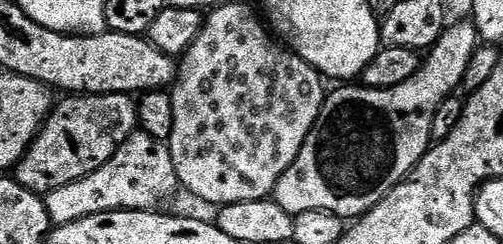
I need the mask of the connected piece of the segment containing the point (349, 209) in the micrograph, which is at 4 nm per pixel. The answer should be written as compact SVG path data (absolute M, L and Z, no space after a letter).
M473 21L458 22L447 25L440 40L431 46L419 65L418 71L404 84L396 84L396 88L383 90L367 90L361 84L342 84L339 90L325 95L322 111L308 136L304 140L304 148L300 148L300 156L280 176L272 198L289 214L303 214L313 210L327 210L338 214L344 220L357 220L367 214L373 206L380 204L396 184L400 184L413 172L418 161L426 155L432 145L432 116L436 108L461 87L464 72L468 72L468 60L472 60L472 52L480 45L478 29Z

